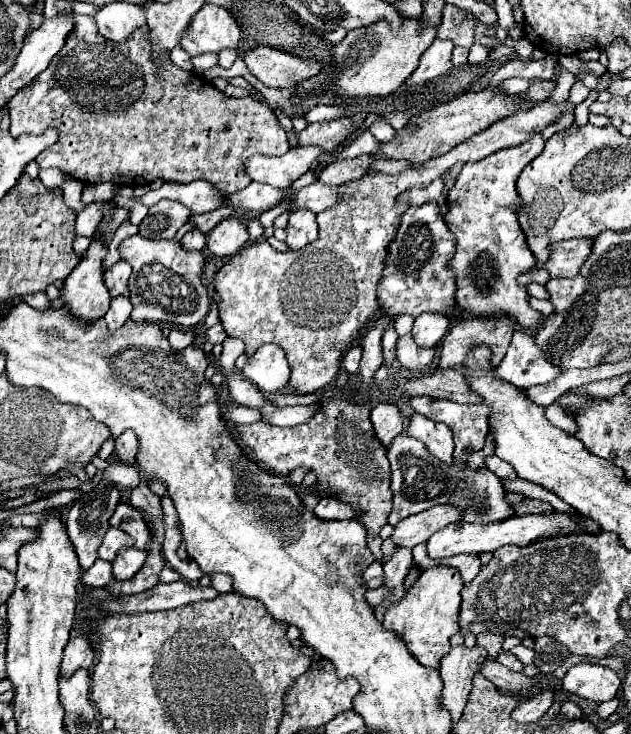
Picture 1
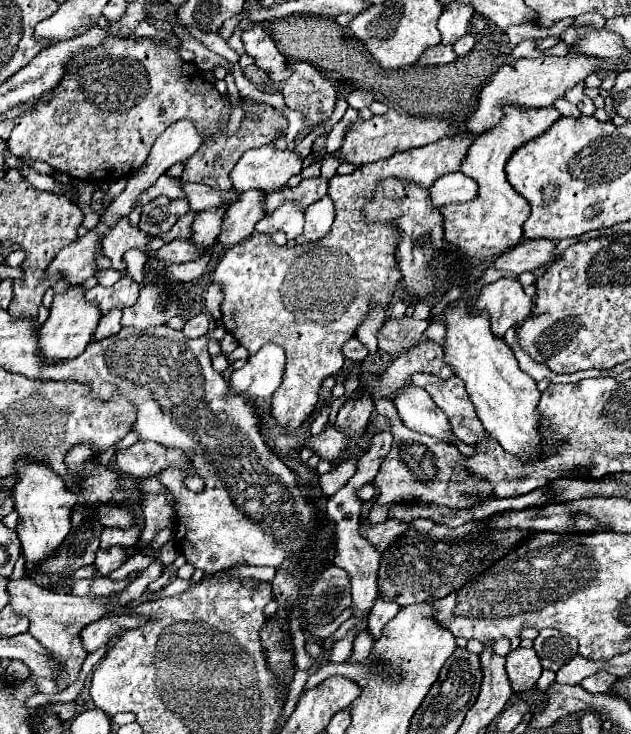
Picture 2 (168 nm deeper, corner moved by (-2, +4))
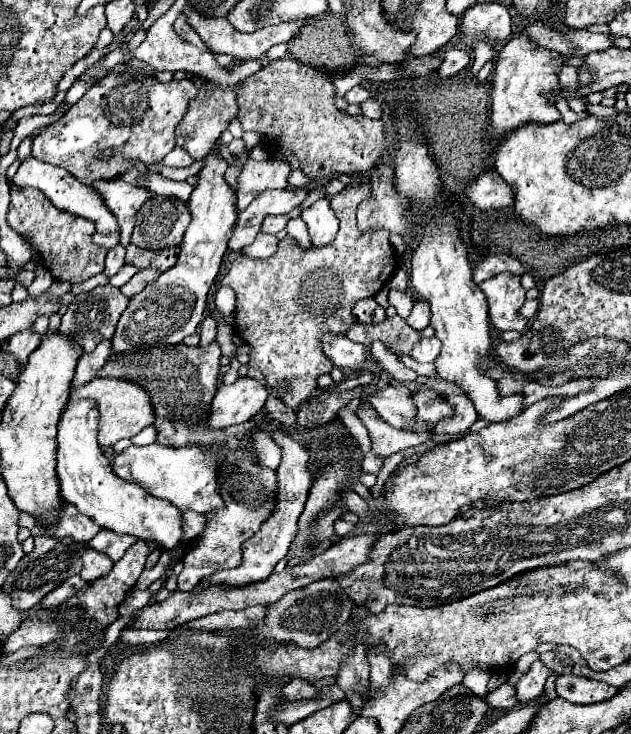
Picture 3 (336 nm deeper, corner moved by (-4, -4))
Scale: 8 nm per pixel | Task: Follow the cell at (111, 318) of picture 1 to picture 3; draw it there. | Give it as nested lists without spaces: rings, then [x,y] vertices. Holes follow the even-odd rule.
[[[103,340],[101,346],[97,346],[91,354],[85,354],[79,358],[77,368],[75,368],[75,378],[71,386],[81,386],[93,378],[97,378],[97,370],[101,370],[101,366],[107,362],[111,348],[109,348],[109,340]]]

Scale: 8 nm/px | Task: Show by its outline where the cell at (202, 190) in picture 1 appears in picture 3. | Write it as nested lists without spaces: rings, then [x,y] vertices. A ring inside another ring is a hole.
[[[121,178],[99,180],[91,186],[97,188],[97,194],[101,194],[101,198],[105,198],[105,206],[113,210],[113,216],[121,228],[121,246],[127,248],[131,242],[131,230],[135,226],[135,214],[151,196],[151,192],[139,186],[131,186]]]

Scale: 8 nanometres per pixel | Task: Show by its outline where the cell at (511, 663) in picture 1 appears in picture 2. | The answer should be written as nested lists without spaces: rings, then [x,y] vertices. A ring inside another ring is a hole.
[[[517,648],[507,654],[507,674],[515,692],[529,690],[537,684],[543,668],[533,648]]]

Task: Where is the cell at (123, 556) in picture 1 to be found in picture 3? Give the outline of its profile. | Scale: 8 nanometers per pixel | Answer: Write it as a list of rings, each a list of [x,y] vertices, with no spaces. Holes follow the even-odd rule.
[[[85,548],[81,554],[81,560],[83,560],[83,568],[81,568],[79,576],[85,578],[87,582],[109,574],[109,570],[113,566],[113,562],[109,560],[107,554],[101,554],[99,550],[93,550],[93,548]]]

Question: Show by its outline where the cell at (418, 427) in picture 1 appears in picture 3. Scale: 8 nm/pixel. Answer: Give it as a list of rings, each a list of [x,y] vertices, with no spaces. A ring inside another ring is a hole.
[[[387,386],[383,390],[373,390],[367,392],[363,398],[369,400],[373,410],[391,426],[401,428],[401,430],[411,430],[413,428],[413,402],[411,402],[411,392],[405,390],[403,386]]]

